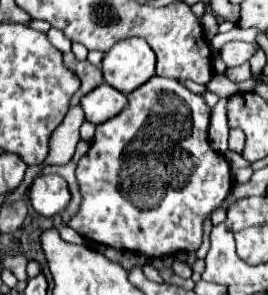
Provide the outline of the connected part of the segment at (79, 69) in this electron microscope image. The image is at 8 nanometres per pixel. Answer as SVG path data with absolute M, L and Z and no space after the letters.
M73 52L65 54L63 60L65 60L65 66L67 66L69 70L73 70L73 72L81 78L81 88L79 88L79 92L77 92L77 94L73 96L73 100L71 100L71 106L77 106L77 102L79 102L87 92L91 92L93 88L97 88L97 86L103 82L103 74L101 74L101 70L99 70L97 66L89 64L87 60L85 60L85 62L77 60L77 58L73 56Z

